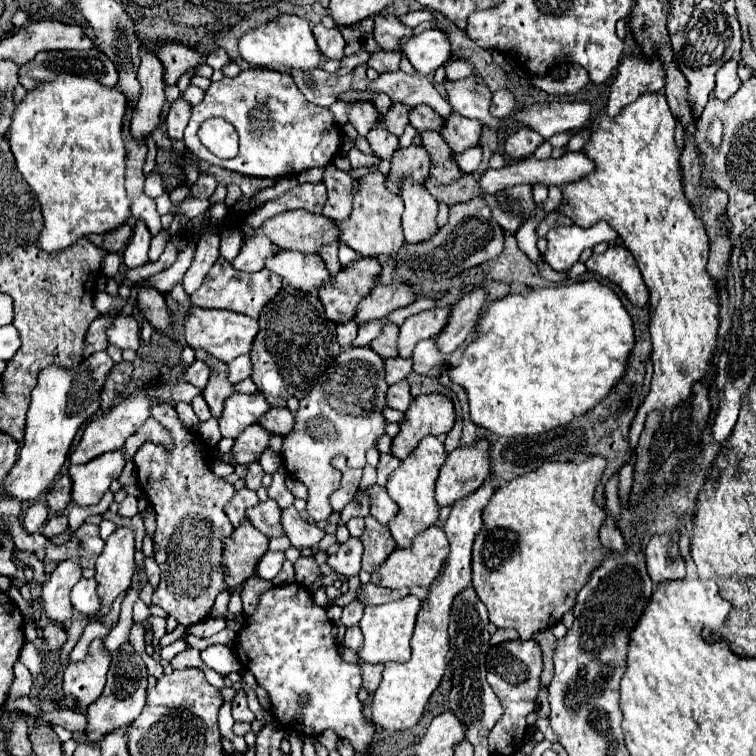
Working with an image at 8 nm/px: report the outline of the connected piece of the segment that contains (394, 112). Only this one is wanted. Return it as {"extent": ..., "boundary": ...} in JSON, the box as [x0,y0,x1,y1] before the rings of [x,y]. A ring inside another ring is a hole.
{"extent":[383,106,411,136],"boundary":[[[391,106],[391,110],[383,116],[383,120],[387,122],[387,128],[389,132],[393,132],[395,136],[401,136],[405,126],[409,124],[409,112],[411,112],[411,106]]]}

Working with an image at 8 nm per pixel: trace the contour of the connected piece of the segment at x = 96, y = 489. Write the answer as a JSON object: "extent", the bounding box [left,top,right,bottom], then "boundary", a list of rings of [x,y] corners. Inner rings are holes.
{"extent":[69,450,123,506],"boundary":[[[123,450],[97,456],[95,460],[81,466],[71,466],[69,474],[73,478],[73,502],[79,506],[97,504],[101,496],[109,490],[111,482],[119,478],[123,468]]]}

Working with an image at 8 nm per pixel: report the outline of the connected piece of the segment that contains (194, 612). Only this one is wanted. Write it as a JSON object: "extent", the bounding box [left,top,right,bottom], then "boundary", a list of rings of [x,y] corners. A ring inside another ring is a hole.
{"extent":[135,402,235,626],"boundary":[[[169,402],[151,408],[151,416],[161,422],[175,438],[175,450],[167,452],[153,442],[145,442],[135,454],[139,486],[157,512],[157,532],[153,536],[155,560],[161,568],[161,584],[153,592],[153,604],[161,606],[179,624],[189,626],[207,618],[217,594],[229,590],[223,568],[223,540],[235,530],[227,520],[225,506],[235,496],[233,484],[219,478],[207,458],[211,448],[199,440],[179,420]]]}

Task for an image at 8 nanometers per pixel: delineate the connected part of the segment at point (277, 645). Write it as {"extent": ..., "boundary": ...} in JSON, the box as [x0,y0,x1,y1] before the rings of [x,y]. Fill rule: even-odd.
{"extent":[235,582,375,754],"boundary":[[[297,582],[273,586],[261,594],[257,610],[247,616],[235,652],[242,666],[255,674],[257,684],[269,692],[277,724],[291,726],[307,736],[333,730],[339,738],[349,740],[355,752],[363,754],[371,746],[375,724],[363,714],[363,702],[357,698],[363,682],[361,666],[341,658],[331,630],[331,620],[323,608],[315,606],[305,586]],[[301,694],[307,696],[307,702],[299,700]]]}

